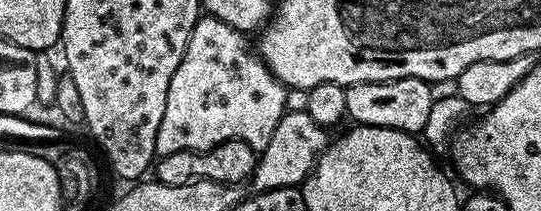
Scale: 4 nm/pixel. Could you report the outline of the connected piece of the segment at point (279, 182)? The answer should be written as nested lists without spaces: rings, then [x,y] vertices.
[[[305,110],[302,112],[287,111],[282,120],[278,120],[278,128],[274,136],[270,136],[270,144],[259,151],[256,166],[252,169],[250,185],[253,191],[277,190],[287,186],[299,187],[304,179],[312,173],[318,155],[329,145],[329,131],[319,126]]]

